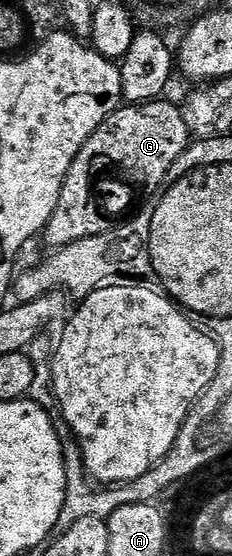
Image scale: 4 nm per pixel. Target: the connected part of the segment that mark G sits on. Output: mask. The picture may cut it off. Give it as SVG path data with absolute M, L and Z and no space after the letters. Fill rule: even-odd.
M157 98L148 103L129 103L119 107L105 118L101 127L85 142L65 176L57 208L42 232L42 239L50 246L49 249L61 249L76 241L110 231L114 227L131 225L137 219L135 216L144 208L144 200L140 196L155 197L161 191L162 185L169 179L168 171L172 164L190 145L189 126L184 119L181 105L171 104L166 99ZM98 177L100 207L92 204L94 182ZM124 184L132 184L132 192L136 196L116 196L116 192L123 190Z

